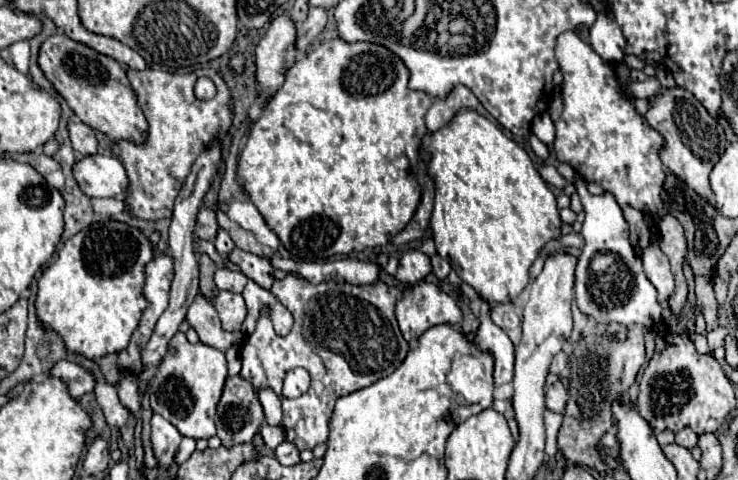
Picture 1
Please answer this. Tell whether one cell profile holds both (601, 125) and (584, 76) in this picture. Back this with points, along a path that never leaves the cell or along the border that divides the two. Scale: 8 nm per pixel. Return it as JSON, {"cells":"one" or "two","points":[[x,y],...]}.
{"cells":"one","points":[[604,110]]}

